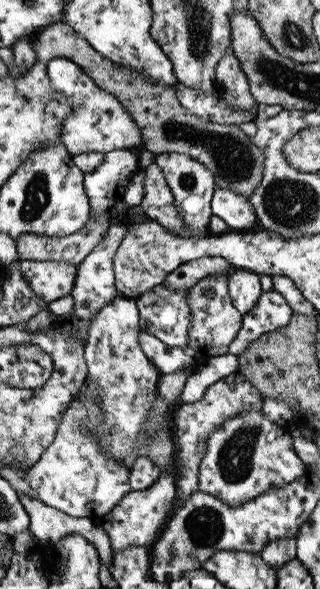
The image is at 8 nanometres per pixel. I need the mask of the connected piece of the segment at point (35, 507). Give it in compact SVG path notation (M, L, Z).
M19 493L19 499L21 499L23 507L27 509L27 515L31 515L31 529L29 529L31 535L35 535L39 539L39 543L43 547L47 547L47 551L53 551L53 547L59 543L59 539L63 539L63 535L79 533L95 545L103 565L109 571L113 569L113 547L111 547L109 535L99 527L97 519L69 517L69 515L57 511L55 507L49 507L23 493Z

